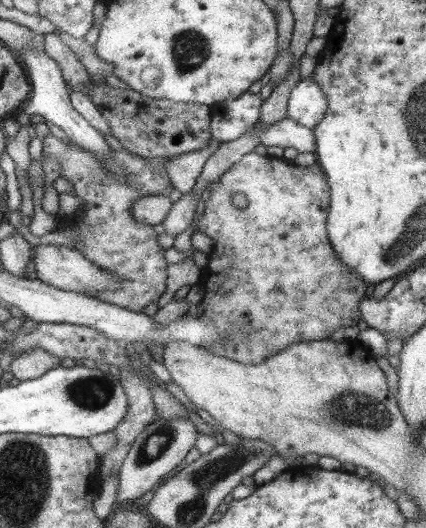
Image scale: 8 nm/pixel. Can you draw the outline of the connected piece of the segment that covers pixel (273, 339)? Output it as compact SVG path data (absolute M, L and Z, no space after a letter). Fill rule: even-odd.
M250 151L241 156L238 162L232 164L230 169L226 170L221 178L218 178L218 181L205 185L205 189L210 190L210 196L205 201L203 212L196 215L196 230L209 236L212 240L212 246L210 253L207 254L206 266L201 268L199 276L198 284L204 292L200 300L202 312L199 316L202 321L212 321L218 329L225 332L225 337L221 340L221 343L202 346L206 352L229 358L240 364L258 364L264 362L271 354L286 350L286 347L293 342L324 340L338 328L354 326L360 322L358 310L360 301L365 297L366 284L361 281L361 278L355 272L343 267L329 245L325 229L325 218L329 208L329 185L317 162L313 163L312 166L302 168L293 163L288 164L283 158L262 156ZM233 192L244 194L248 202L245 208L236 209L231 205L229 198Z

